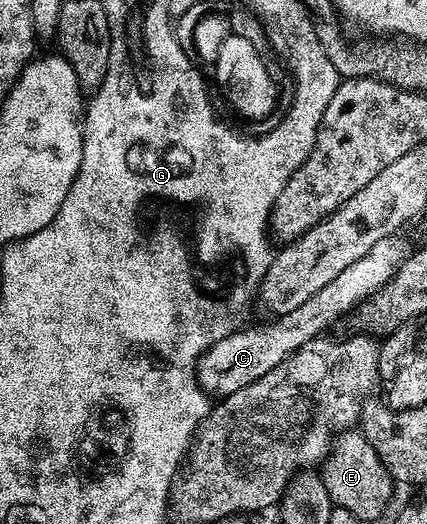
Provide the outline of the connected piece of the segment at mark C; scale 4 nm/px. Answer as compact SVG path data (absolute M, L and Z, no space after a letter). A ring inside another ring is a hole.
M397 234L382 238L382 242L374 242L374 246L358 262L346 266L334 282L322 286L314 298L306 298L298 310L290 310L284 316L277 316L262 328L248 328L230 333L216 344L204 351L200 363L196 365L196 377L200 387L216 398L234 394L234 390L242 390L242 386L250 386L250 382L258 382L262 374L270 374L278 362L290 358L306 342L317 339L329 331L335 320L359 308L363 300L371 300L386 282L390 282L400 268L400 264L410 255L410 247L403 240L403 235ZM216 395L216 396L215 396Z

